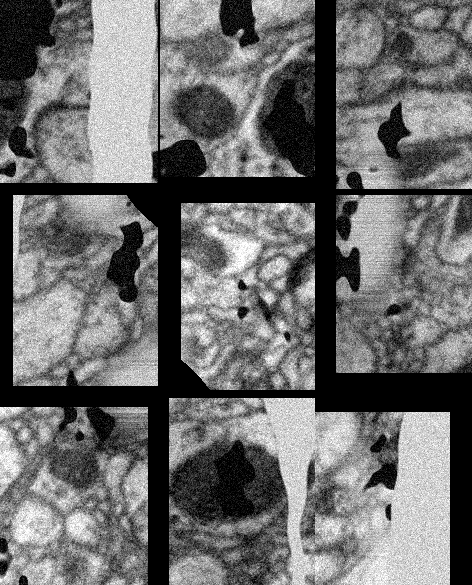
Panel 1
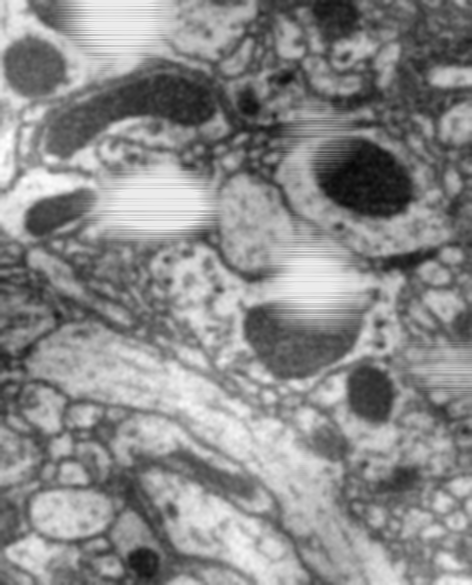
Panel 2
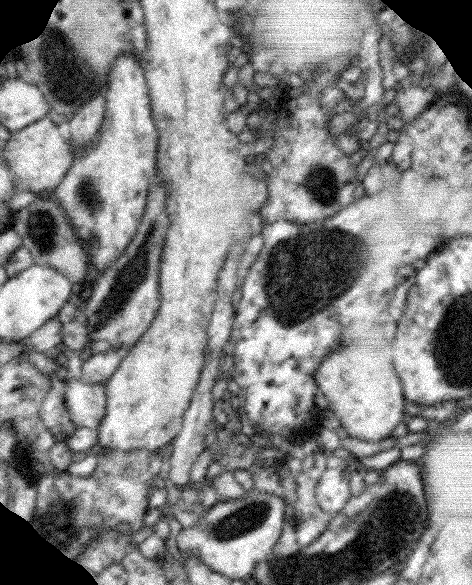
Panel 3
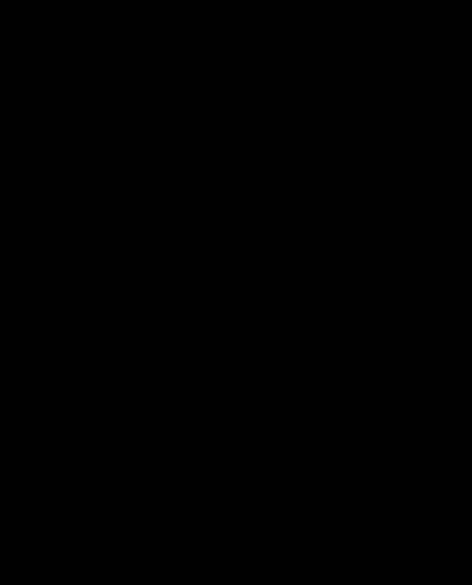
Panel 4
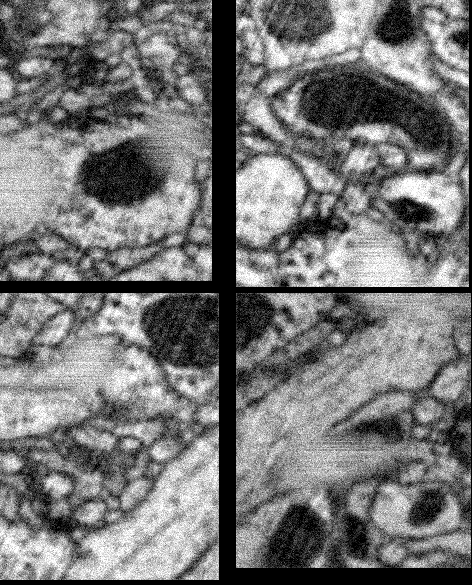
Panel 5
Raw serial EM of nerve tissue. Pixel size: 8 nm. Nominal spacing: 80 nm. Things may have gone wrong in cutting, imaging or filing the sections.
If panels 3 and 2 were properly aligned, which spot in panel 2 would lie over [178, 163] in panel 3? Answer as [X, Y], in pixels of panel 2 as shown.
[281, 504]

